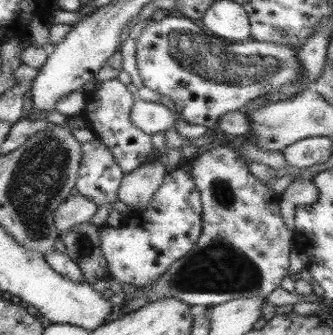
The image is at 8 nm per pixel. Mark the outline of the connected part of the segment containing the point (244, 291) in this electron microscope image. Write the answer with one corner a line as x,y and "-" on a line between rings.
217,143
200,149
190,164
189,175
199,192
201,203
201,231
196,244
182,258
175,260
167,271
149,286
137,288
135,296
148,294
152,302
161,298
176,298
198,310
228,302
235,298
266,297
280,287
280,280
288,273
288,254
293,248
293,231
286,228
280,215
279,195
262,184
249,171
239,153

